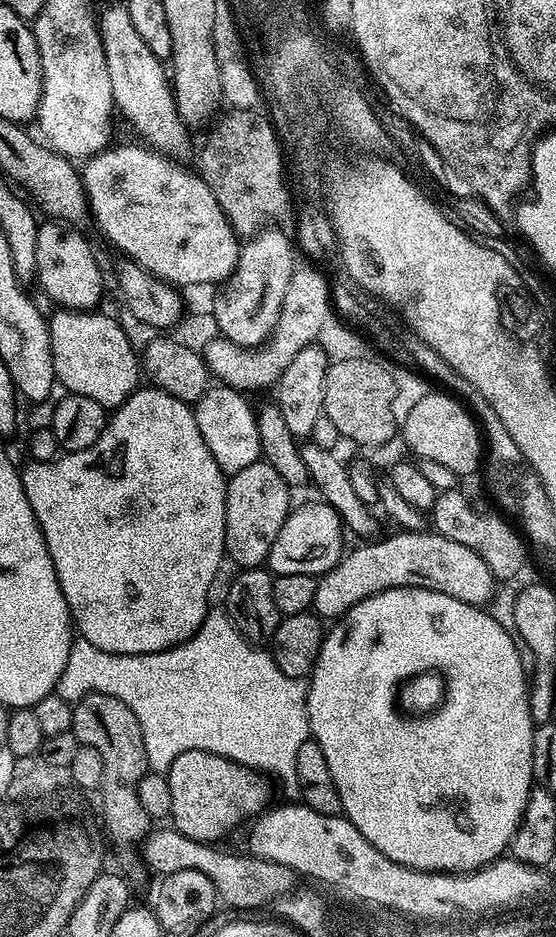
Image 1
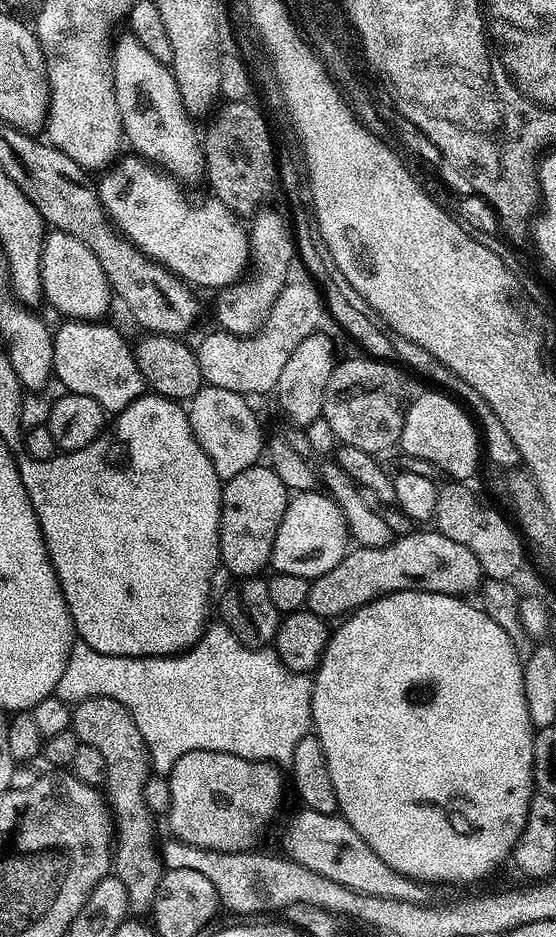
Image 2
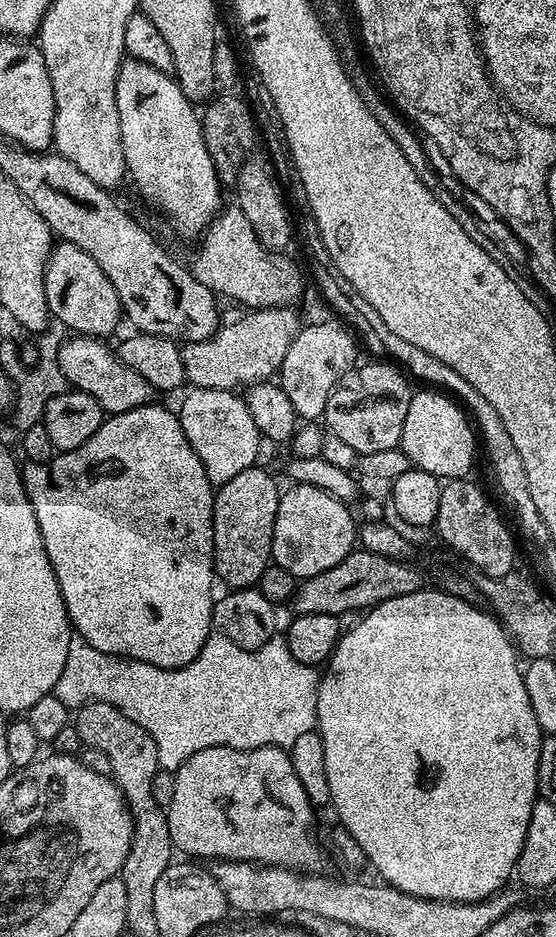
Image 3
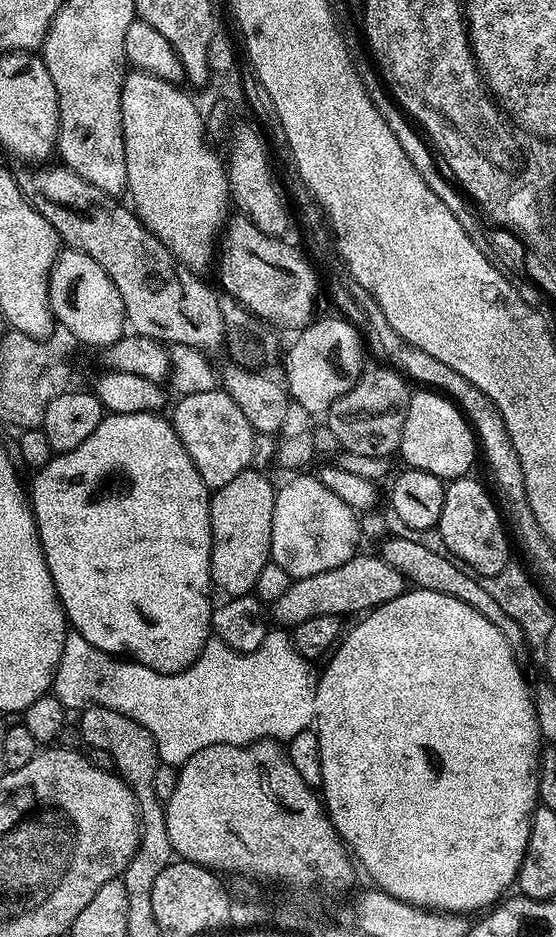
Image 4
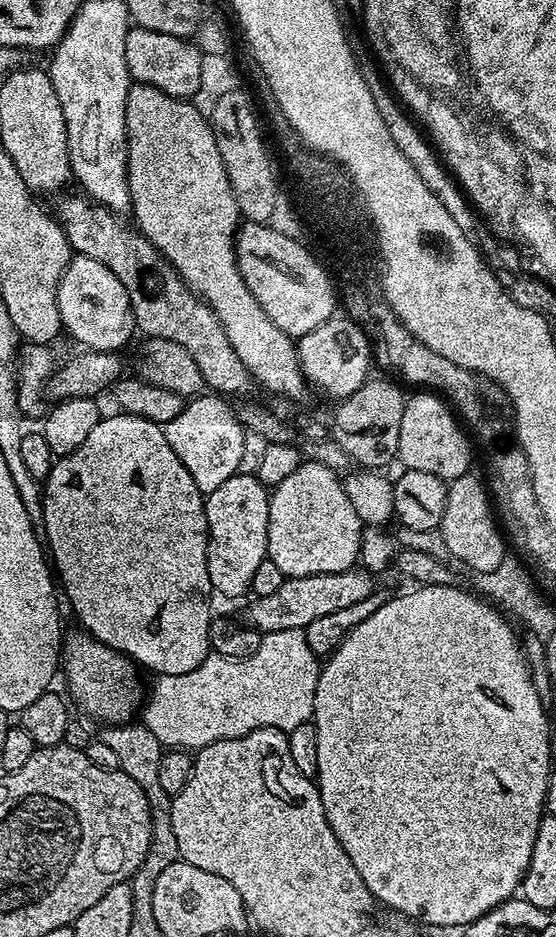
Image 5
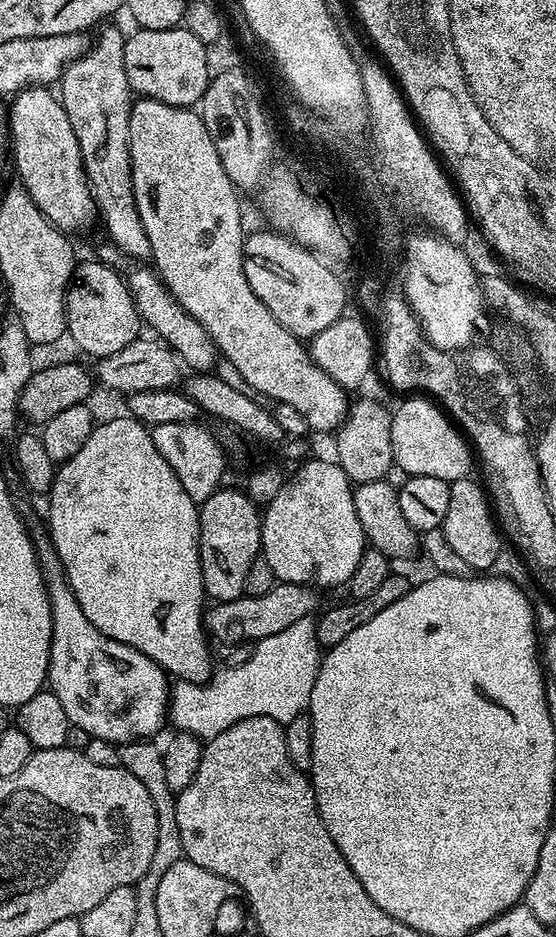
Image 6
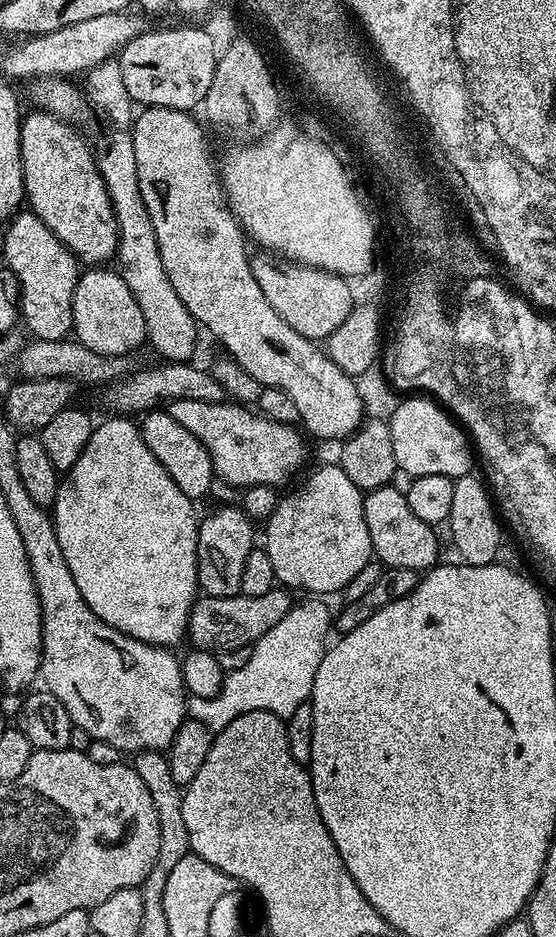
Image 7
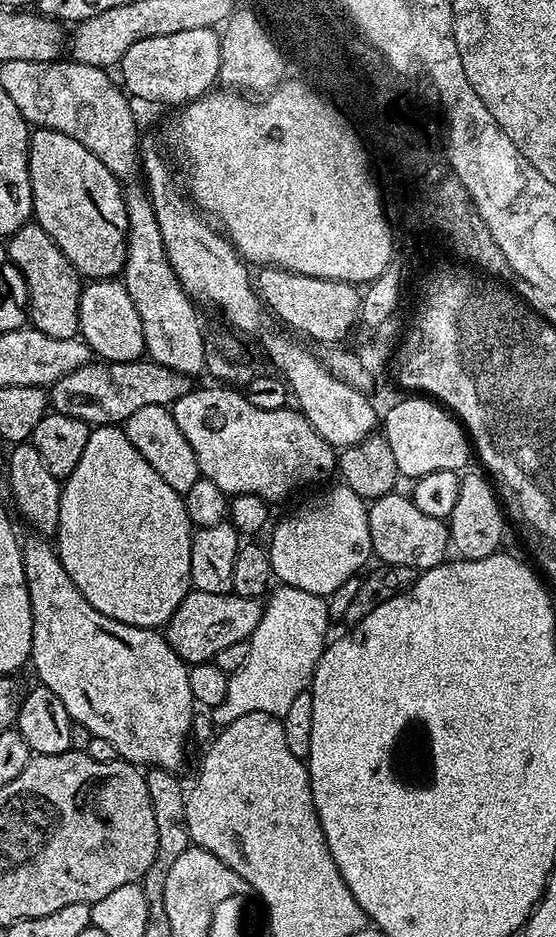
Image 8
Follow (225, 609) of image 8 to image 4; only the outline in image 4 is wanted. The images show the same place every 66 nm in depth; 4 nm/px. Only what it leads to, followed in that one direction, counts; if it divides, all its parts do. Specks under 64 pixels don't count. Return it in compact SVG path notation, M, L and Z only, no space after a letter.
M355 554L348 561L333 569L325 570L312 577L293 579L292 585L270 605L271 619L277 620L280 626L295 626L306 622L306 618L319 616L339 616L347 618L355 612L367 614L380 604L398 598L406 590L404 576L392 569L380 554L362 556Z

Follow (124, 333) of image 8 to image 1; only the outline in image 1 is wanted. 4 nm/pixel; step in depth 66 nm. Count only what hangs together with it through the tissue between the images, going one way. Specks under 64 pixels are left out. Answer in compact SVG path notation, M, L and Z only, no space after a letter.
M44 222L38 227L36 280L50 299L64 310L92 310L104 292L104 276L86 237L73 225Z

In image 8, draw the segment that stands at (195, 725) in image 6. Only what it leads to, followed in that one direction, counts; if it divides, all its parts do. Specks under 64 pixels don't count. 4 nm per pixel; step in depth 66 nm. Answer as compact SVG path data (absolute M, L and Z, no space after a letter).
M286 584L273 587L263 601L260 621L248 640L250 654L246 654L246 662L228 677L226 698L214 710L215 723L223 726L242 714L255 712L283 718L294 698L312 683L312 675L329 639L328 625L325 597Z

